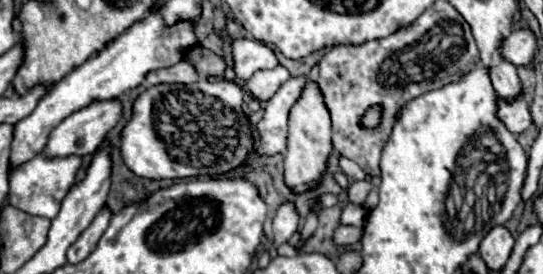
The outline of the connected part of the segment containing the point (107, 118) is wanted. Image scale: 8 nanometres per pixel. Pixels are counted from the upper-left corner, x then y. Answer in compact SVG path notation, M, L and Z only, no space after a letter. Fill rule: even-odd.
M107 99L107 101L93 101L87 107L71 113L65 117L49 135L49 143L45 145L43 153L49 157L67 157L67 155L91 155L95 153L97 145L103 141L109 129L113 129L123 113L121 99Z

